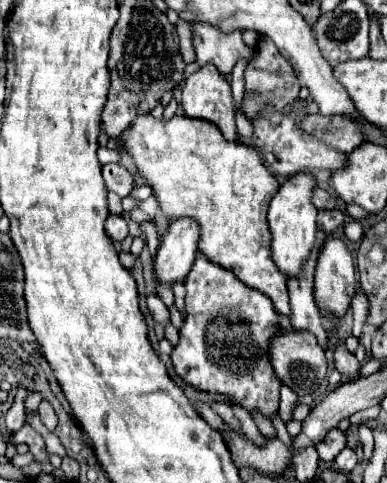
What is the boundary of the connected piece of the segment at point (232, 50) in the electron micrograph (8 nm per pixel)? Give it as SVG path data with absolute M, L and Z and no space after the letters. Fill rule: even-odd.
M190 22L194 36L196 62L185 67L184 77L198 71L206 62L212 62L224 76L228 76L238 58L252 58L252 50L242 40L242 30L222 32L208 22Z

